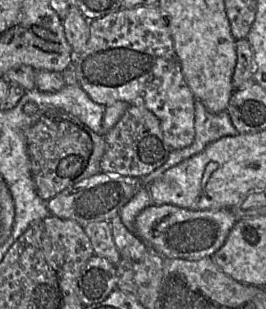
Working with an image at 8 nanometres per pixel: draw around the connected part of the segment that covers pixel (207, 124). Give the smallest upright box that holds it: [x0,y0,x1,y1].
[139,100,239,186]

